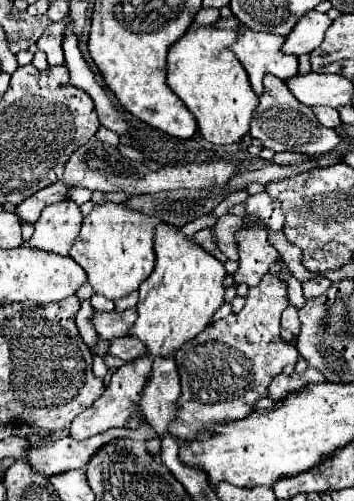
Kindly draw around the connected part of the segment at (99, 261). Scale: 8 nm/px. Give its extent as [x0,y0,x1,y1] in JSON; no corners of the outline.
[70,202,158,300]

